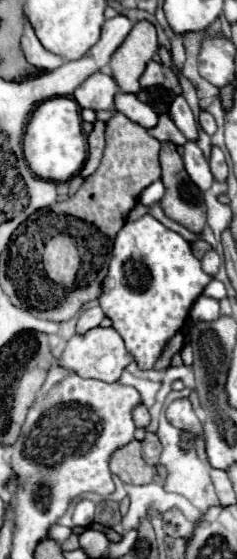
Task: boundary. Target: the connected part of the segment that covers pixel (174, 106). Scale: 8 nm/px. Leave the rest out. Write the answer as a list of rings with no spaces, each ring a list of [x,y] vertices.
[[[175,97],[171,101],[169,117],[189,141],[197,139],[197,123],[195,123],[195,117],[193,117],[193,113],[191,113],[191,109],[183,97]]]

